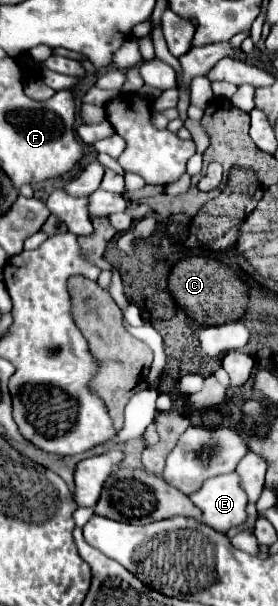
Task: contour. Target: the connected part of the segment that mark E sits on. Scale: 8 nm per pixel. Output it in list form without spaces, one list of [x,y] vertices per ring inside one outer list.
[[[236,471],[208,479],[190,499],[202,509],[204,523],[216,531],[226,533],[230,527],[246,521],[248,497]]]

